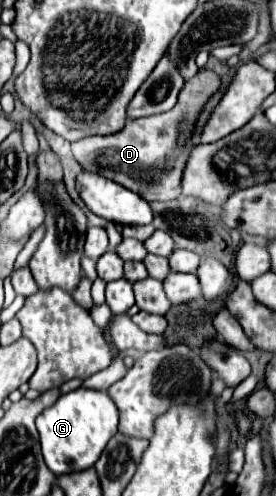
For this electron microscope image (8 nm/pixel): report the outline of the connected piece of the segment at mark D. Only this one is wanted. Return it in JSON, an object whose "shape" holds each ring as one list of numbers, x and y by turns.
{"shape":[[199,71,181,89,179,101,171,111,151,115,149,119,141,117,127,121,121,131,111,135,83,137,71,143,71,151,85,171,103,175,127,187,129,191,141,195,149,203,177,199,181,193,181,173,189,157,189,151,193,147,191,143,193,123,201,107,217,89,219,89,219,77,211,71]]}

